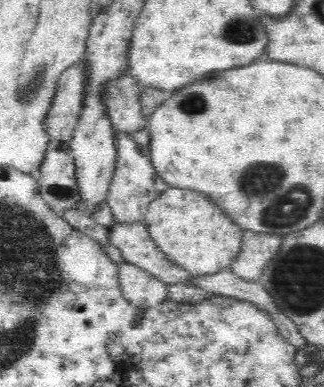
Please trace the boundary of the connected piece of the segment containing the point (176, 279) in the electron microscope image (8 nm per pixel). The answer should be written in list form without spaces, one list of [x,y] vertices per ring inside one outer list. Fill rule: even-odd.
[[[114,224],[109,227],[109,240],[121,251],[123,260],[153,274],[169,285],[193,285],[199,275],[169,260],[155,244],[145,224]]]

